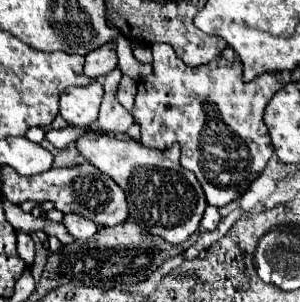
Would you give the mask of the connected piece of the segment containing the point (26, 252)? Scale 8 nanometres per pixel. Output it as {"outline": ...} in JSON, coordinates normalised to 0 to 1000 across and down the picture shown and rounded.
{"outline":[[[57,768],[57,834],[90,874],[110,874],[110,795],[97,775]]]}

